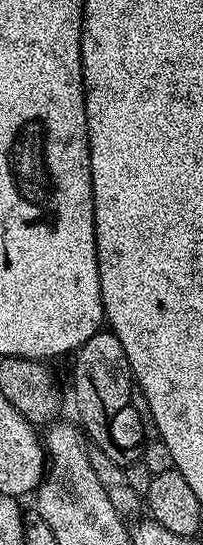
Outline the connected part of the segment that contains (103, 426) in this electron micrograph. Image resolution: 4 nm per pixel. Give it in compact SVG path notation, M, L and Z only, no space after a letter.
M98 332L92 334L78 348L73 360L73 402L77 405L78 416L81 417L80 429L87 435L92 445L107 452L107 456L111 456L111 460L115 460L120 466L126 467L138 461L138 447L116 446L113 443L113 434L109 431L113 417L124 406L130 405L135 389L133 370L127 364L123 344L119 344L119 340L112 332Z

